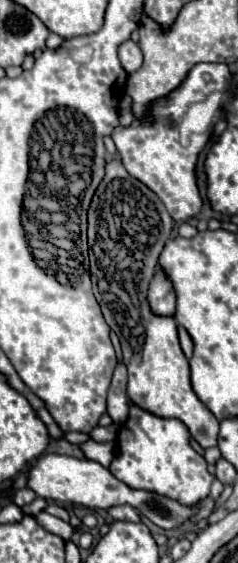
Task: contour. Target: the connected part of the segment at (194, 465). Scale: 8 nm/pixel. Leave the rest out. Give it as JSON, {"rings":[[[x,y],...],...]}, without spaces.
{"rings":[[[129,401],[129,417],[119,431],[117,445],[119,451],[109,471],[129,487],[167,495],[183,505],[195,505],[209,495],[213,475],[207,471],[207,461],[193,451],[189,431],[179,419],[157,417]]]}

